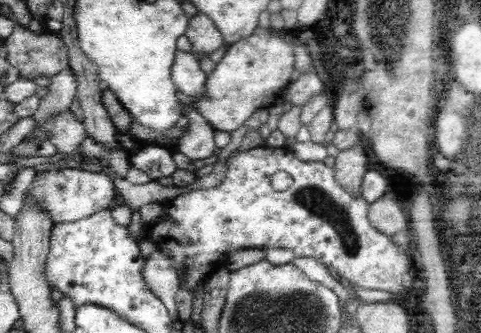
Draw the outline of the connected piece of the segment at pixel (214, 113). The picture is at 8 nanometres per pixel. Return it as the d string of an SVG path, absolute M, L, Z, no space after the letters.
M251 34L249 37L246 37L245 39L241 39L241 41L237 41L237 43L234 43L233 45L227 47L226 52L223 54L223 57L219 60L219 63L216 63L216 66L212 69L211 73L206 74L207 76L207 85L205 85L205 96L207 97L196 97L190 100L184 99L183 104L183 115L184 115L184 105L185 104L190 104L190 107L197 111L197 113L200 113L208 122L209 125L214 130L217 131L235 131L235 129L239 129L253 113L258 108L269 108L273 103L275 103L278 99L278 96L282 93L282 90L284 87L289 85L290 77L291 77L291 72L293 71L293 66L294 66L294 49L286 42L286 41L281 41L280 37L259 37L259 35Z

